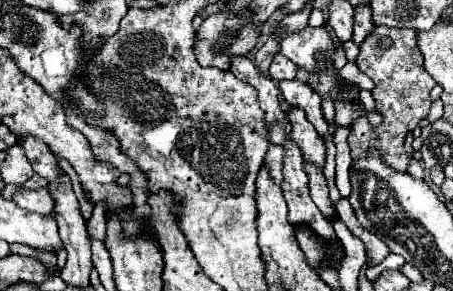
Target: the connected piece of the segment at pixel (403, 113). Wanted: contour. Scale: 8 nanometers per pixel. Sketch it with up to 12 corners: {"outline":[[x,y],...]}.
{"outline":[[374,26],[356,66],[382,122],[350,126],[352,162],[376,148],[408,170],[404,140],[428,116],[414,30]]}

